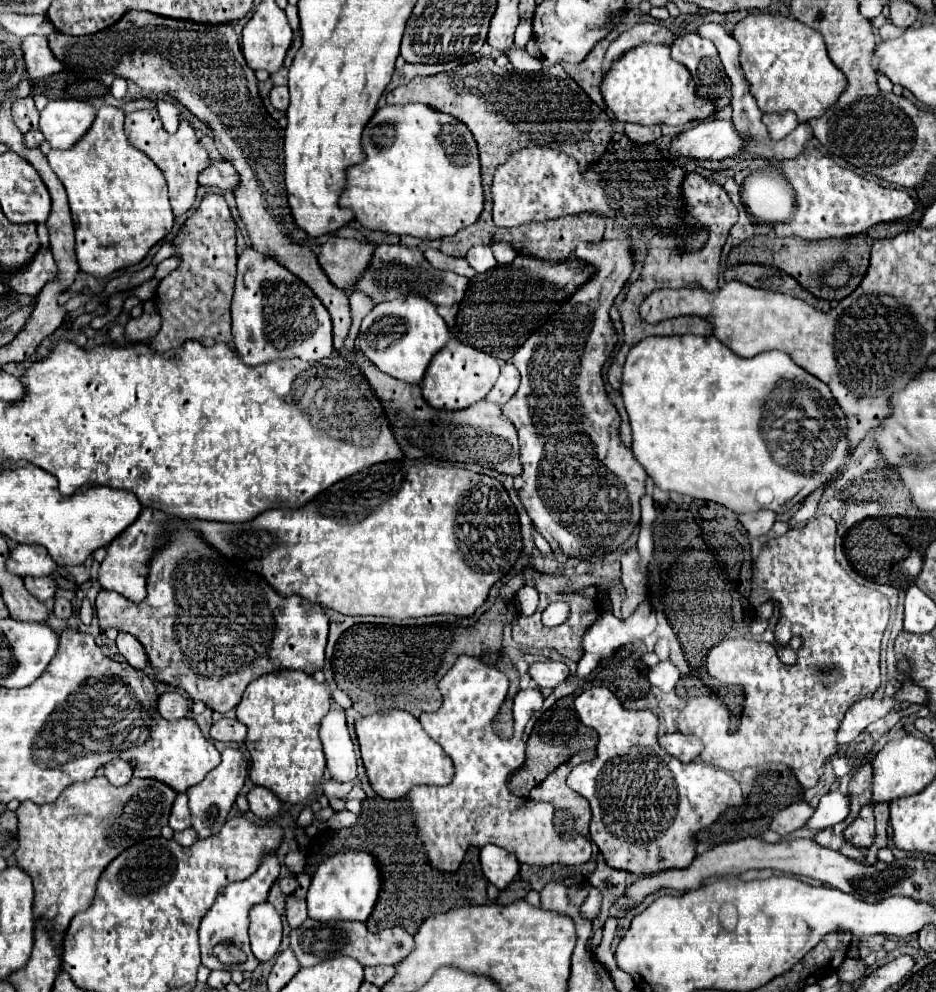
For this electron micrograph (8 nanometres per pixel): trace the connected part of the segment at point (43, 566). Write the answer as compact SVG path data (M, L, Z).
M17 546L7 560L7 570L21 578L25 576L49 576L57 564L41 546Z

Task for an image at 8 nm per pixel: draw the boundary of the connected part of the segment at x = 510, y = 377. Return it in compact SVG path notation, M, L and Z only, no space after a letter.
M505 364L501 368L501 376L495 382L495 388L489 392L487 400L493 402L493 404L503 406L517 392L517 388L519 388L519 372L517 372L517 368L513 364Z

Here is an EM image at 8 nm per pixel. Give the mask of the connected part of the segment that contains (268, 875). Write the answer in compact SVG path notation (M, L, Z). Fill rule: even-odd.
M265 854L259 868L243 882L237 882L237 884L229 884L225 886L213 908L205 914L205 918L201 920L201 926L199 926L199 942L201 942L201 962L203 966L211 968L211 970L241 970L241 972L247 972L247 970L255 970L257 968L257 960L251 952L250 940L248 934L249 927L249 910L255 906L255 904L261 904L261 902L267 902L267 896L269 896L269 890L271 890L271 884L277 880L279 876L279 860L275 854ZM221 940L231 940L235 942L239 948L241 948L245 954L247 954L247 960L242 964L221 964L215 956L213 956L213 946Z

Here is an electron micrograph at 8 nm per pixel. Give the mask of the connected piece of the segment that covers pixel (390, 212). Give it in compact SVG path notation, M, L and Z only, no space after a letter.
M425 104L383 106L363 128L365 160L347 168L345 190L339 196L339 206L349 208L355 220L367 230L387 234L407 234L421 240L437 240L453 236L457 230L475 224L483 210L483 184L479 172L479 154L473 134L457 118L437 112Z

